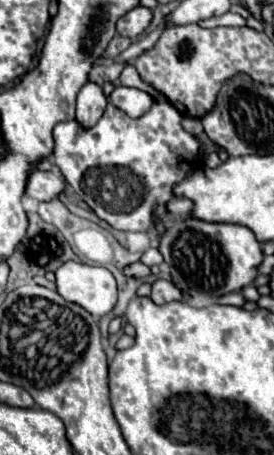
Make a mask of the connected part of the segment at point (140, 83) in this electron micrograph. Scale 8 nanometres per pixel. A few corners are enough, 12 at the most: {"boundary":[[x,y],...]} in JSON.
{"boundary":[[133,66],[121,72],[119,82],[147,92],[158,102],[166,97],[141,80]]}

